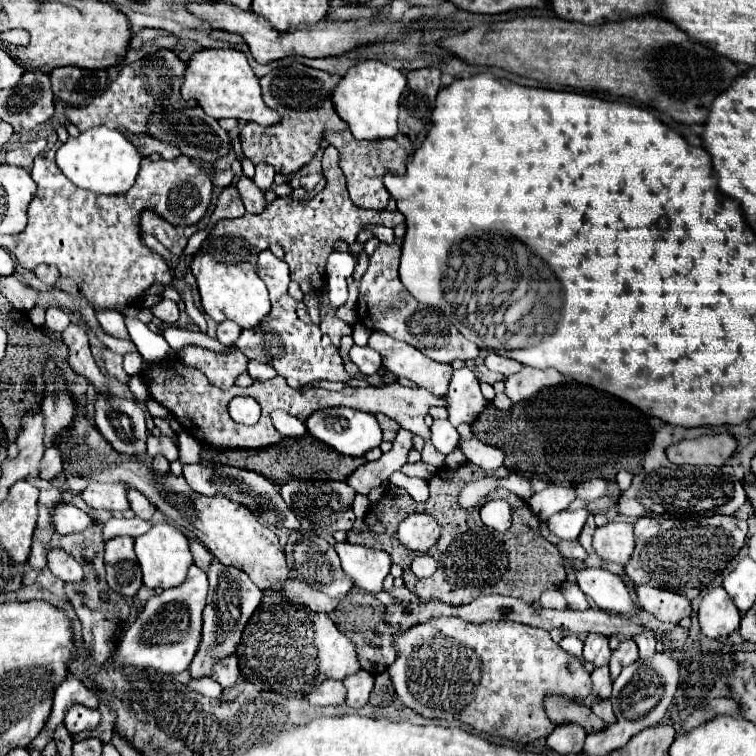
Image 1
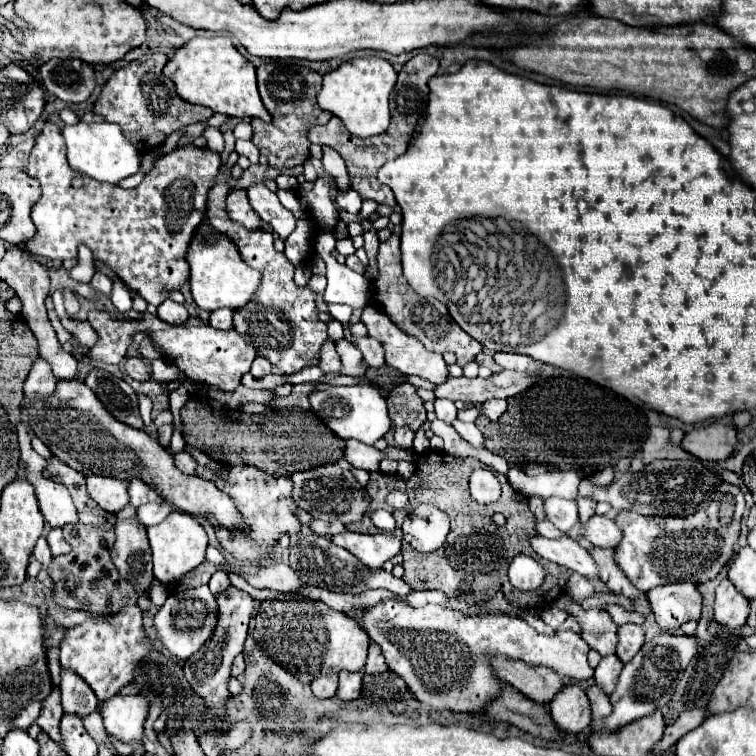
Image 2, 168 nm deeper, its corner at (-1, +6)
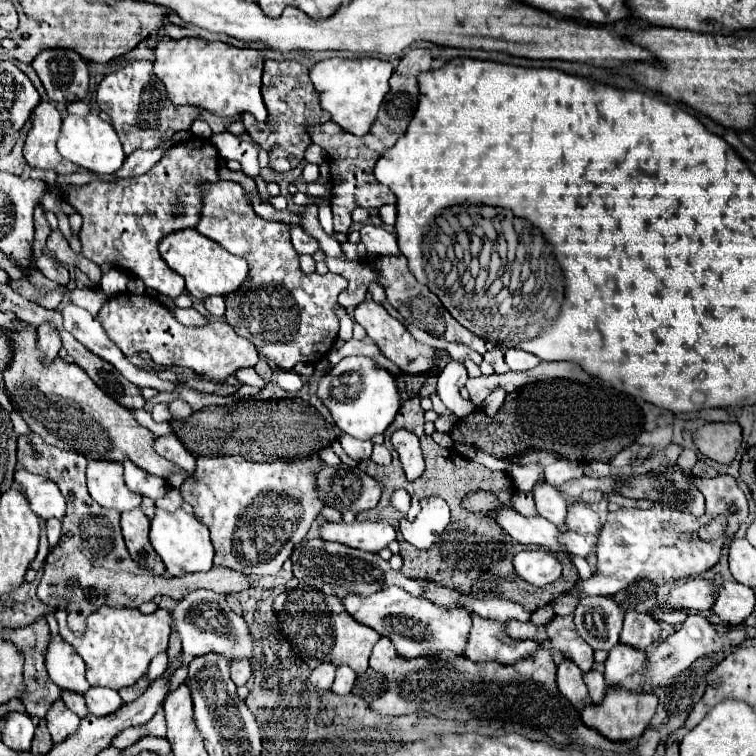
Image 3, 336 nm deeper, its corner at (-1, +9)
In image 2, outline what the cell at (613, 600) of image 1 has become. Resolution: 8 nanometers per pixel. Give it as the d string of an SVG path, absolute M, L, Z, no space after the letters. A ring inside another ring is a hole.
M534 536L530 540L530 544L532 544L534 552L538 552L542 558L546 558L550 562L566 566L572 572L578 572L586 578L600 578L598 564L594 564L594 558L590 556L590 552L572 538L548 540L544 536Z

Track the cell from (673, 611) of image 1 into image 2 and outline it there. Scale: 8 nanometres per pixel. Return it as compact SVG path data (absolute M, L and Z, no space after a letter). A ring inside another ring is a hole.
M692 582L656 586L648 592L648 600L656 622L664 630L678 630L684 622L700 618L702 596Z

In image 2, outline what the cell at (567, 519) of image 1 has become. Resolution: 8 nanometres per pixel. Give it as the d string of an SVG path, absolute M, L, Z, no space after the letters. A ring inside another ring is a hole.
M550 498L544 502L544 510L548 520L562 532L570 532L578 524L578 504L576 500Z

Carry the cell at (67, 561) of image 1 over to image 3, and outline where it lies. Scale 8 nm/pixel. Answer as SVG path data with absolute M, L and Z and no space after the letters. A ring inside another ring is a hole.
M58 519L46 521L46 535L48 535L50 547L54 547L60 541L60 521Z

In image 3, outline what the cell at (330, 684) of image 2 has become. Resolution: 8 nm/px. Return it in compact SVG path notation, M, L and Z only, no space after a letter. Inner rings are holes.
M322 663L318 665L312 675L310 675L310 681L314 687L318 689L330 689L332 683L334 683L334 673L336 673L336 667L330 665L330 663Z

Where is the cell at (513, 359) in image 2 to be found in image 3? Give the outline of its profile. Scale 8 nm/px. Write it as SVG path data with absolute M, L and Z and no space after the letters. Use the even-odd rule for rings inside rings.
M506 349L506 363L512 371L528 371L528 369L534 369L540 359L528 351L522 351L522 349Z

